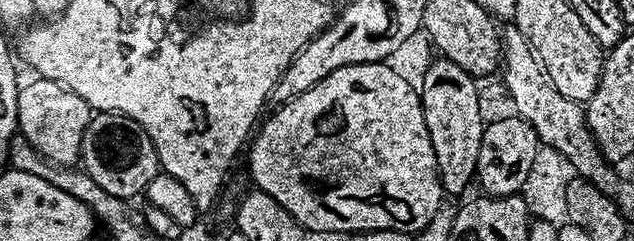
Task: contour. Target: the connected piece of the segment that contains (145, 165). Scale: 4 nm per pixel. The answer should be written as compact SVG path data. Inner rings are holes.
M100 112L92 115L89 126L85 126L81 167L84 172L114 196L132 198L146 193L149 182L159 175L159 155L155 153L153 142L144 134L143 127L128 116L118 116L116 112Z

